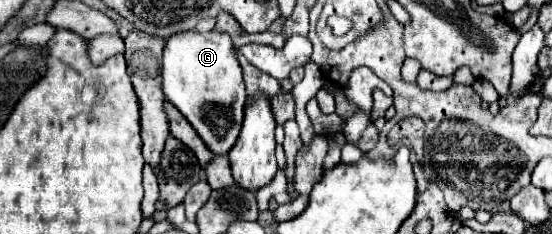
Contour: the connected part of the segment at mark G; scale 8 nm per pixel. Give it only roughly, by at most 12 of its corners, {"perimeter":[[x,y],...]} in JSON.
{"perimeter":[[185,30],[161,92],[207,148],[229,152],[247,98],[231,36]]}

